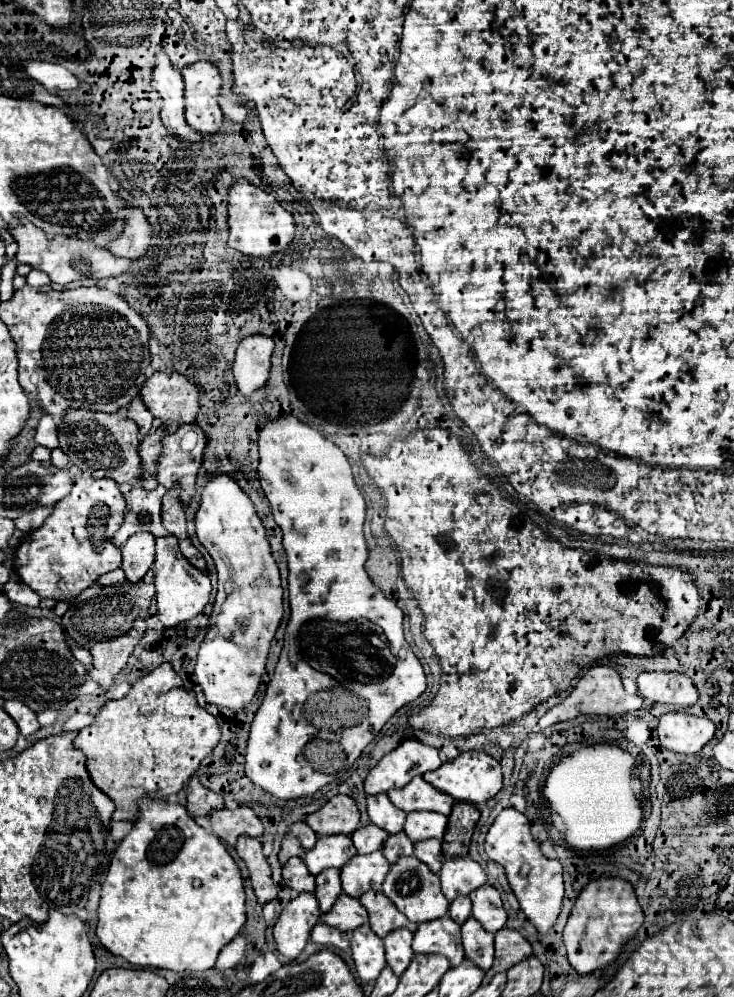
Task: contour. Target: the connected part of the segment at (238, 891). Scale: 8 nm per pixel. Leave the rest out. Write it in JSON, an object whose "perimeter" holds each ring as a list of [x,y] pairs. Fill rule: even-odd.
{"perimeter":[[[139,799],[139,817],[111,859],[97,913],[97,937],[113,955],[121,955],[135,967],[201,973],[215,965],[219,951],[247,921],[243,877],[219,837],[197,825],[183,805]],[[195,879],[201,881],[199,887],[193,885]]]}

